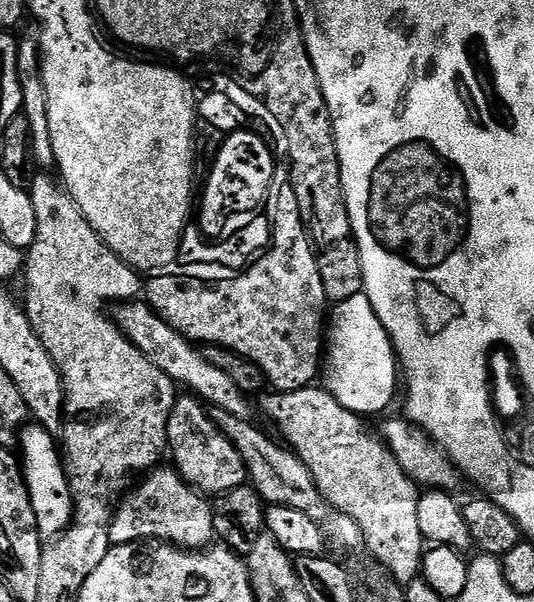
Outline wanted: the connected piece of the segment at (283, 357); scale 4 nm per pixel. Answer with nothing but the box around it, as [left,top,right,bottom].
[145,179,329,392]

